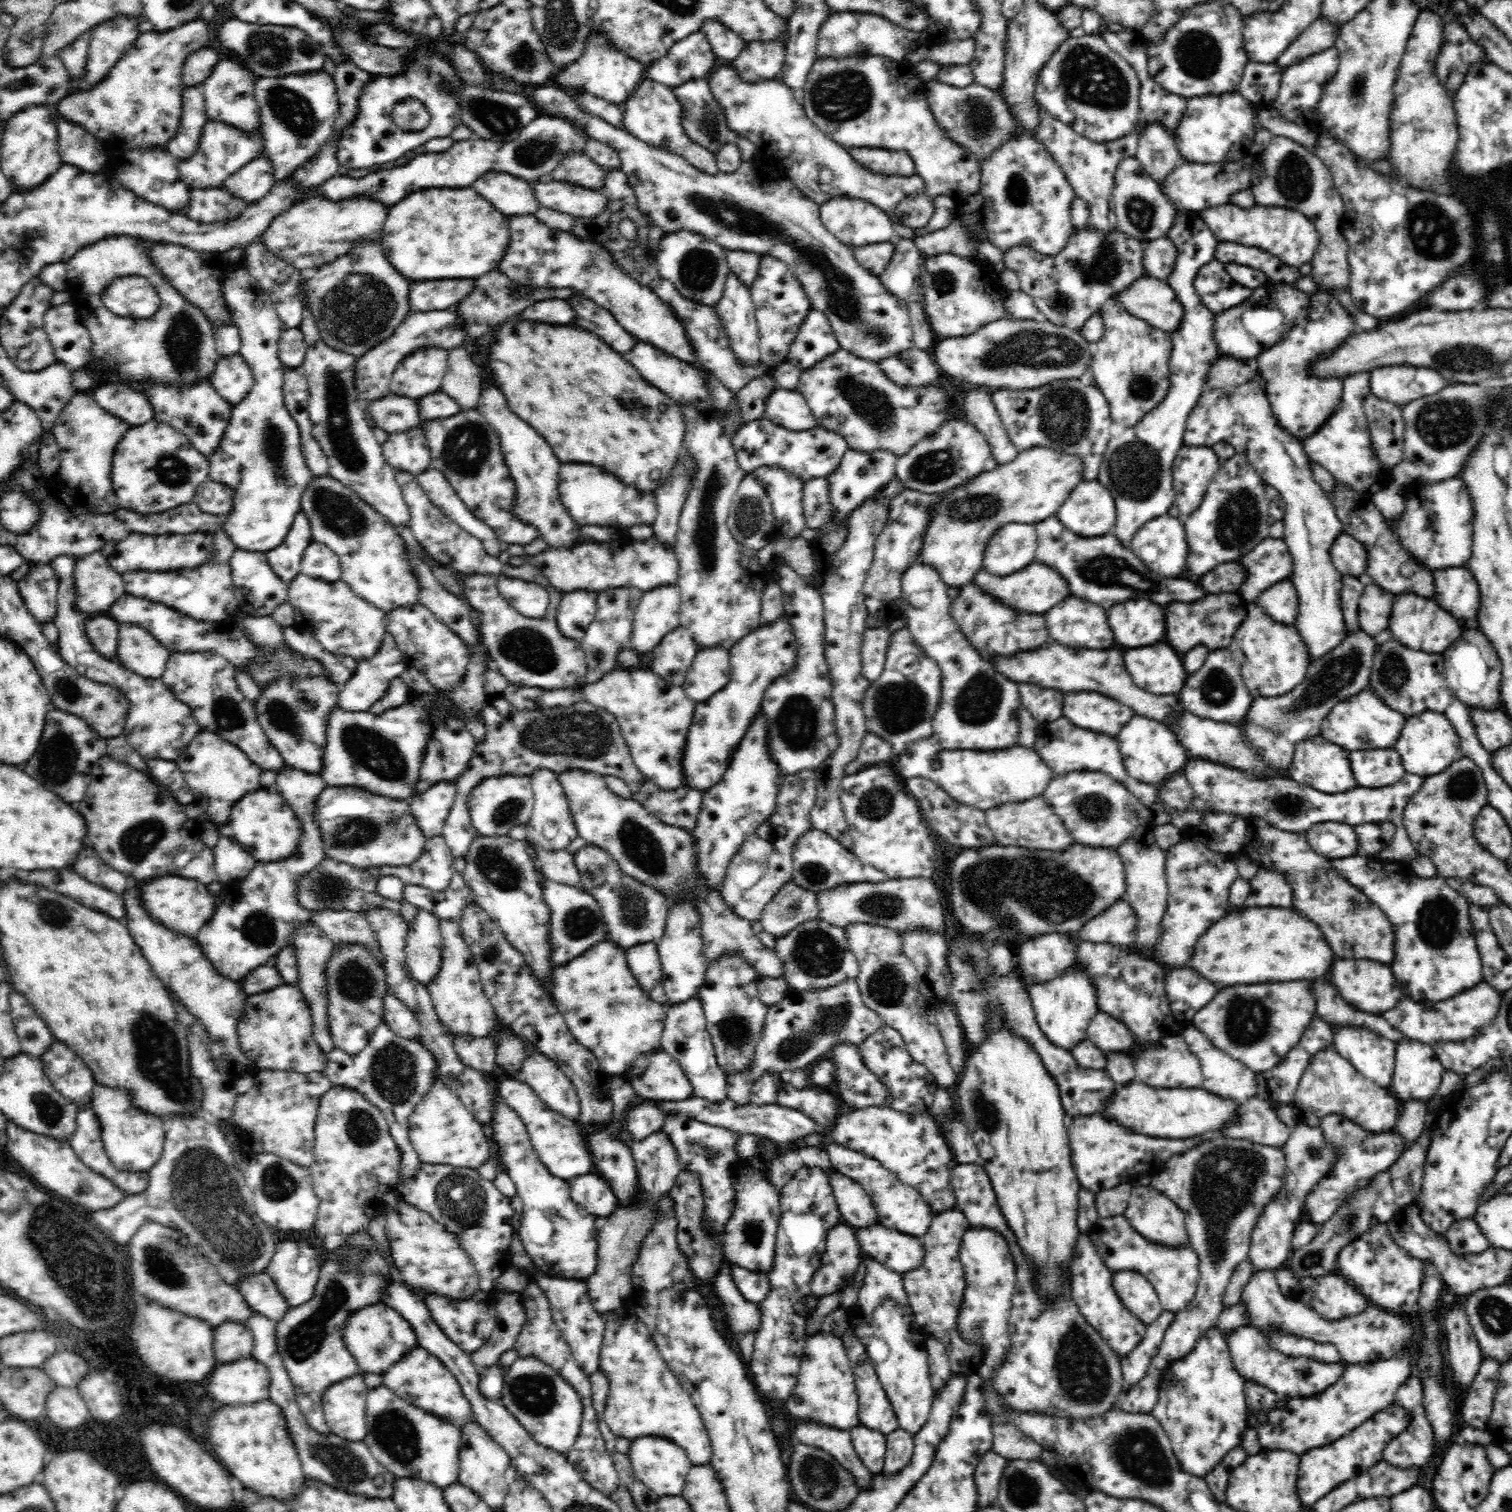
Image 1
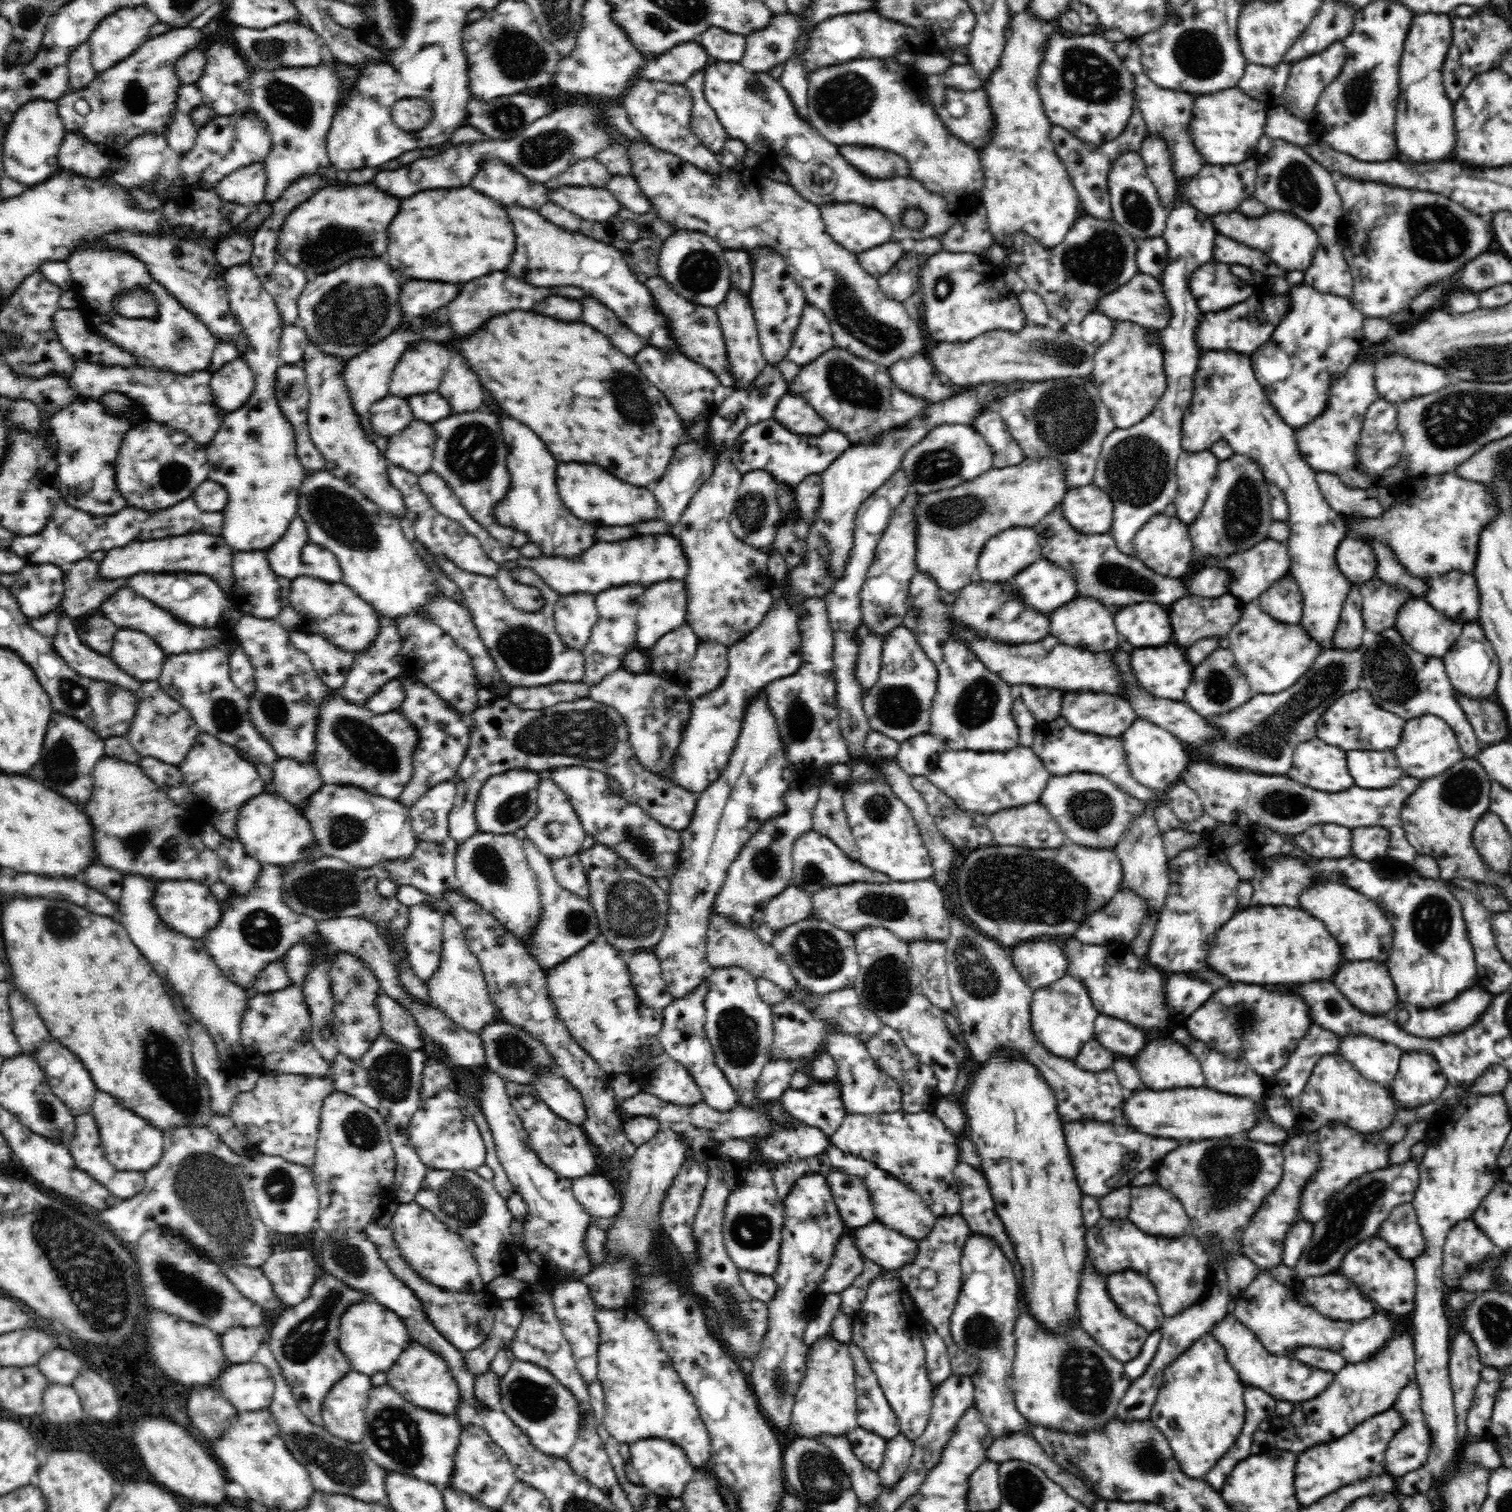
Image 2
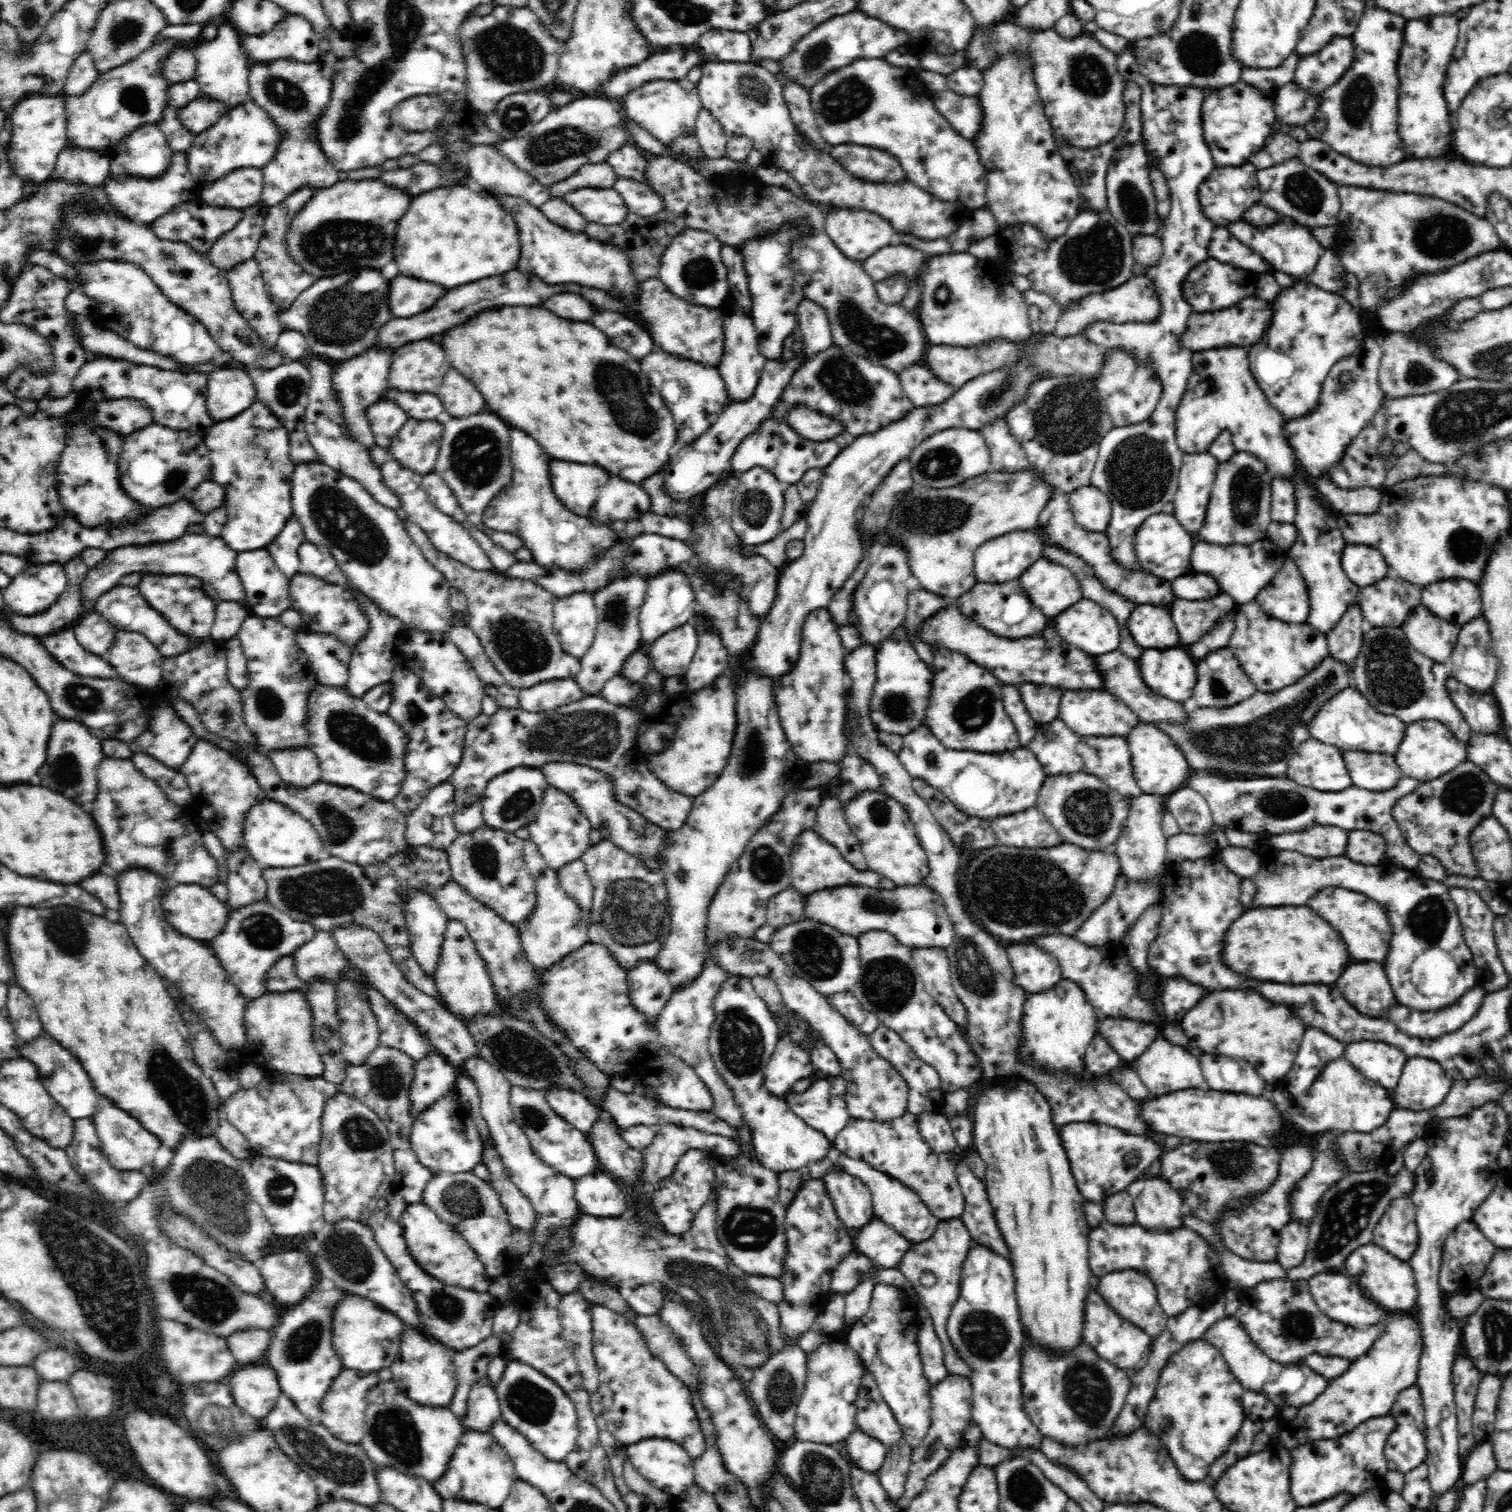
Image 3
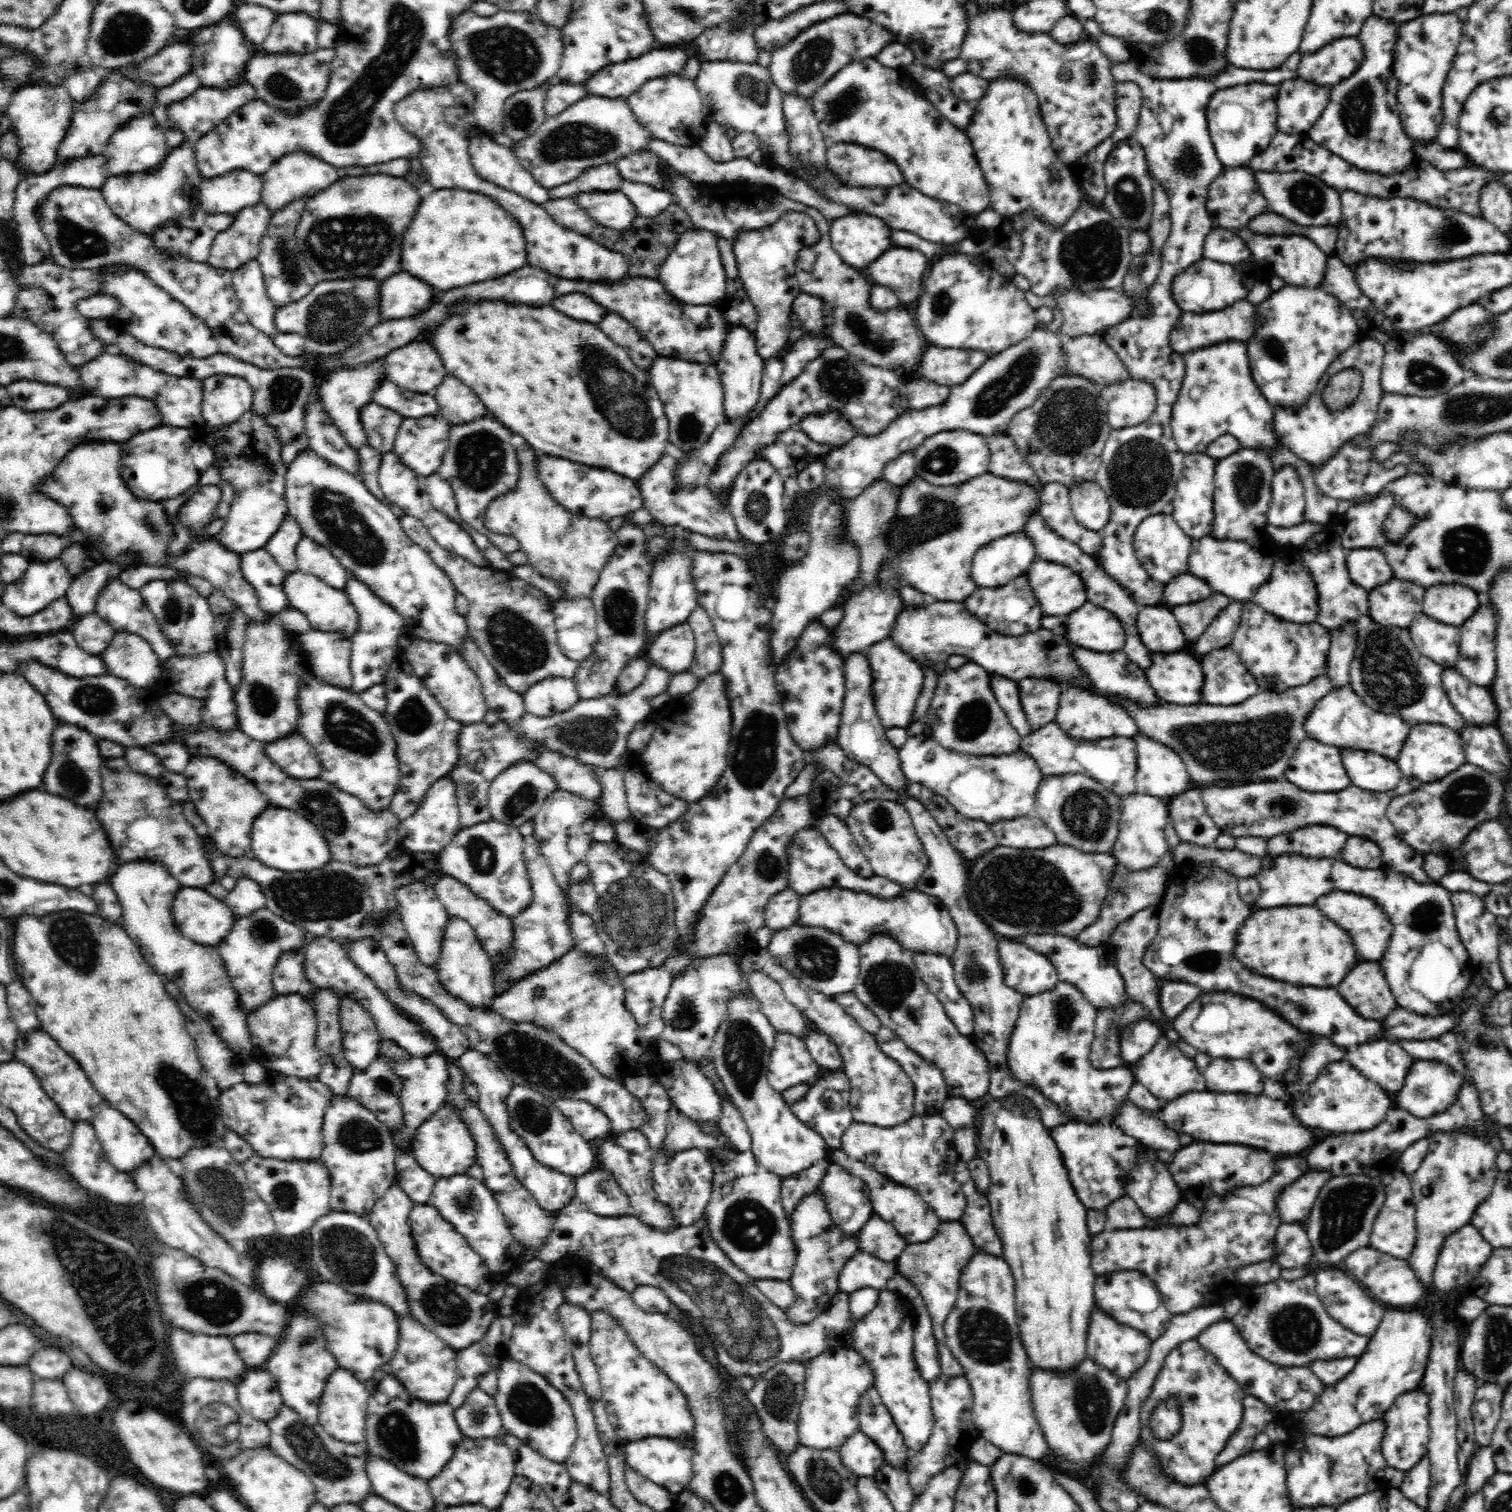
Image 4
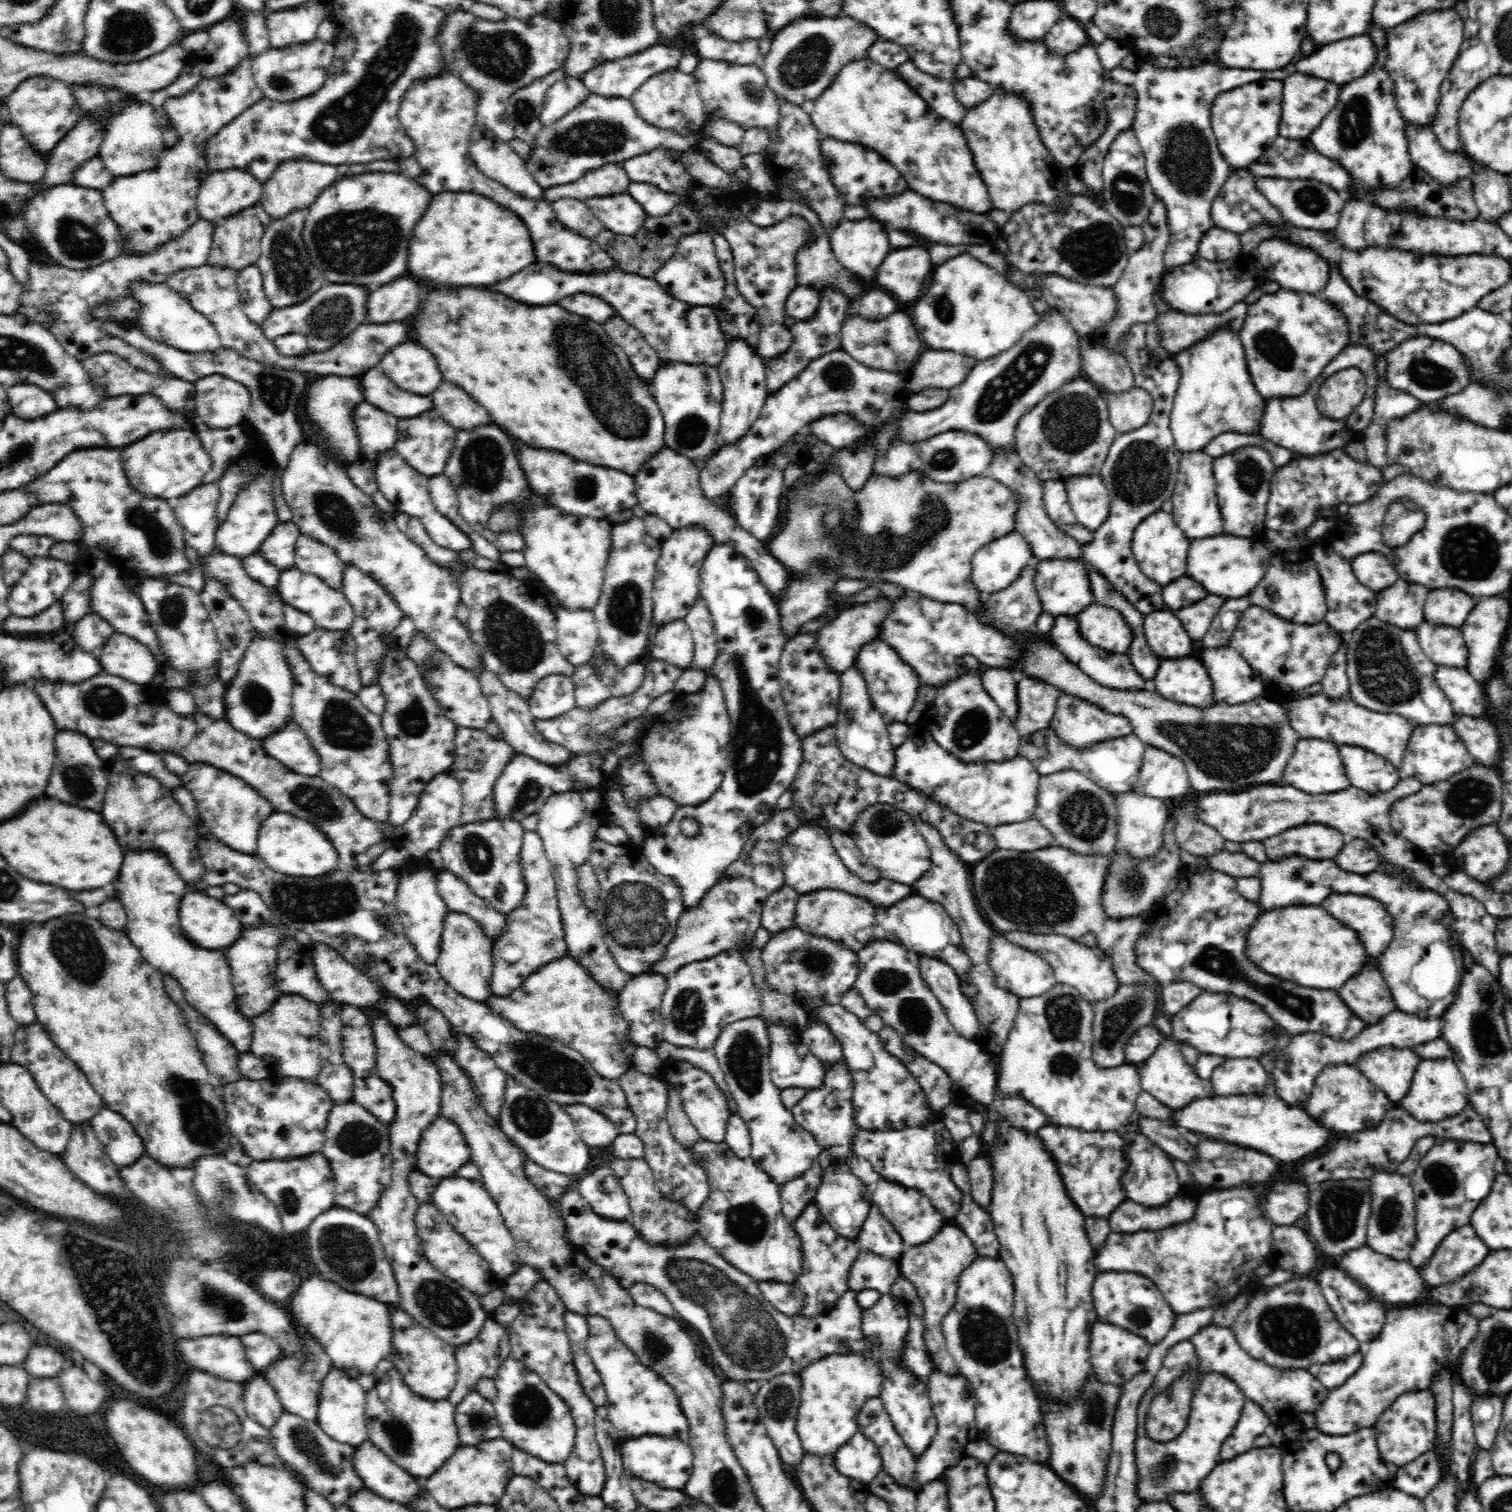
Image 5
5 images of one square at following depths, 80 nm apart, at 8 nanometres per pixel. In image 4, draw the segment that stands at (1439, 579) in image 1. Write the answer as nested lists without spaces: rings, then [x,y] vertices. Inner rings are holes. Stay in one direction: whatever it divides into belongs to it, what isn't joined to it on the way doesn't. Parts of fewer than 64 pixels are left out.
[[[1460,584],[1436,585],[1426,589],[1423,614],[1459,628],[1478,610],[1480,599],[1481,596]]]

